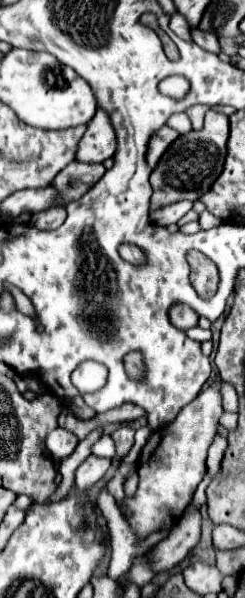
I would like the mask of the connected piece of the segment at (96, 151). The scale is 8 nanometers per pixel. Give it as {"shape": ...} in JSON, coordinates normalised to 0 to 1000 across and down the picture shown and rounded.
{"shape":[[[400,181],[392,194],[359,204],[359,217],[318,241],[310,268],[327,271],[424,271],[473,254],[473,224],[433,184]]]}

